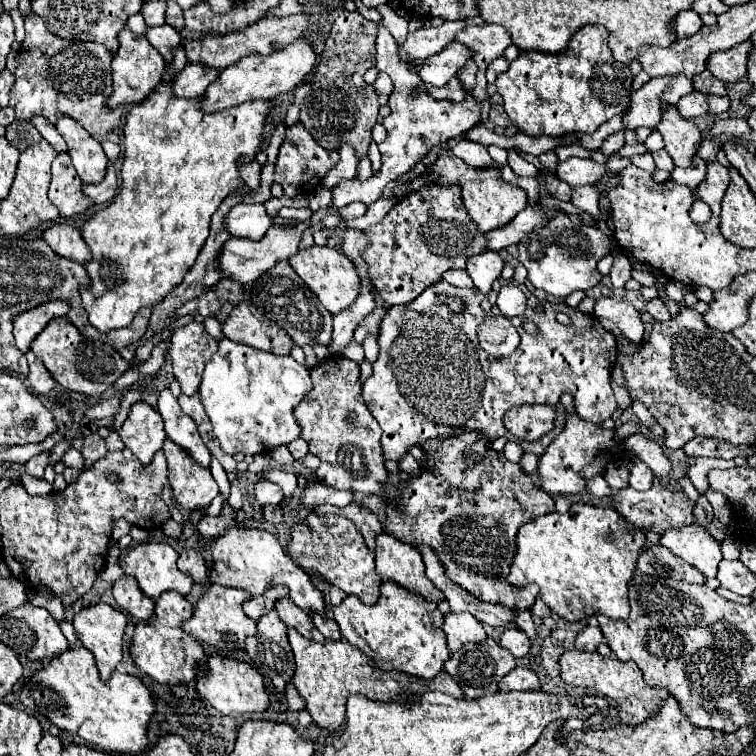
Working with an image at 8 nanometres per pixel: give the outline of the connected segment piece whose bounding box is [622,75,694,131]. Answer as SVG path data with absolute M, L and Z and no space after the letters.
M684 75L678 77L658 77L650 79L642 89L632 91L630 107L622 115L624 129L650 127L656 129L662 119L662 105L676 105L680 97L692 93L692 81Z

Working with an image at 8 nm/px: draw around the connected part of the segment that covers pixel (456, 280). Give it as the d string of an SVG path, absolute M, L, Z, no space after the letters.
M450 269L450 271L444 273L444 279L454 287L474 287L466 269Z

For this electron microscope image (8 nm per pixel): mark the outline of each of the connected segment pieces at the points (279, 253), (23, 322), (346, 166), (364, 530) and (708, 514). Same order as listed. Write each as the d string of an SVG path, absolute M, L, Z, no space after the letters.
M306 221L298 227L270 227L266 231L266 237L258 239L258 241L242 241L238 237L230 237L226 241L226 245L222 245L222 251L220 251L220 257L218 257L222 277L230 277L230 279L234 279L242 285L256 281L258 277L262 277L262 273L268 273L278 261L284 261L298 251L300 235L308 227L310 227L310 221Z
M50 301L46 305L40 305L36 309L24 311L14 317L14 339L16 347L26 353L30 349L30 343L36 339L36 335L56 317L64 317L68 313L70 305L66 301Z
M342 145L342 149L338 151L340 153L340 159L338 159L338 163L324 175L324 179L322 179L322 185L326 187L326 189L333 189L334 185L337 185L343 179L349 179L354 177L354 173L356 173L356 167L358 167L358 159L356 159L356 155L352 153L354 149L348 145L348 147L344 147Z
M316 507L314 511L320 515L336 513L336 515L344 515L344 517L352 519L356 523L356 527L360 529L360 533L364 535L368 549L374 551L374 547L376 547L374 541L382 533L382 523L370 509L366 509L366 507L344 507L344 509L340 509L340 507Z
M700 495L698 505L694 507L694 517L696 517L698 525L702 523L704 527L708 527L712 523L712 507L710 507L710 503L708 503L708 499L704 495Z

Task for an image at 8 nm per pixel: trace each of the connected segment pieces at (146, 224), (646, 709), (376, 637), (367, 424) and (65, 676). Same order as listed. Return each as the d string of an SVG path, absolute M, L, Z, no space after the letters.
M160 81L154 91L138 105L134 105L128 115L126 115L126 123L124 123L124 163L122 163L122 187L120 187L120 193L114 197L114 201L104 207L96 217L92 217L90 221L84 223L82 227L82 237L86 241L86 245L90 247L92 251L92 259L84 265L86 271L90 273L90 287L82 289L82 303L84 303L84 309L88 311L88 317L90 317L90 323L102 331L102 333L108 333L112 329L120 329L120 327L128 327L136 315L136 311L140 307L146 307L146 305L156 305L160 303L180 281L182 277L186 275L186 271L194 265L198 253L202 251L208 235L210 235L210 219L214 215L214 211L218 209L220 201L224 201L230 193L238 191L238 187L242 189L244 187L244 181L238 173L238 161L254 161L256 153L260 151L260 143L262 143L262 133L264 133L264 123L266 123L266 117L268 113L276 107L276 101L270 99L270 101L248 101L246 105L238 105L238 107L232 107L232 109L224 109L224 111L218 111L218 113L204 113L202 111L202 97L196 97L196 99L180 99L180 97L174 97L172 95L172 81Z
M566 651L560 657L560 673L562 679L576 687L592 689L604 697L610 697L620 707L620 721L634 727L646 721L648 717L656 715L662 703L670 697L668 689L654 689L648 687L642 679L642 671L634 661L618 661L616 657L602 657L600 653L582 653L582 651Z
M394 581L382 583L380 599L374 605L364 605L358 597L348 595L338 607L332 607L332 615L340 625L342 637L372 657L384 671L396 669L414 677L432 679L450 657L442 631L444 615L436 603L426 601L420 593L408 591Z
M330 355L310 375L314 389L296 407L296 419L302 425L302 439L308 443L310 453L322 461L316 477L334 489L384 495L388 471L380 447L380 427L362 399L358 363L344 355Z
M84 647L70 649L70 651L62 653L60 657L56 657L54 661L50 661L46 669L36 671L30 677L28 689L20 691L20 701L30 711L48 717L58 729L70 731L70 733L82 737L92 747L98 747L98 749L108 751L108 753L144 751L148 747L148 725L150 725L150 719L156 711L150 691L144 687L144 683L138 677L114 671L108 681L102 681L98 675L98 669L94 665L94 657Z

